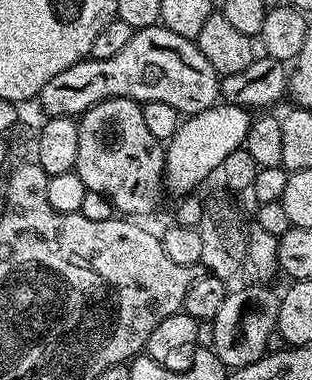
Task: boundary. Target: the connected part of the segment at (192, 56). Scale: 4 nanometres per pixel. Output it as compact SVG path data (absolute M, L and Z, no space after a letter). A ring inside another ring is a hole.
M157 24L135 31L130 44L115 56L106 60L89 56L66 68L66 72L58 72L54 80L41 88L38 103L48 118L79 116L94 104L111 98L133 98L141 104L162 100L178 108L181 115L191 116L217 105L220 79L221 75L210 68L210 60L202 56L193 39Z

